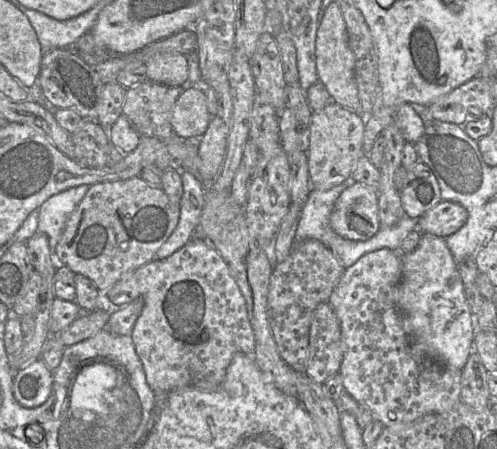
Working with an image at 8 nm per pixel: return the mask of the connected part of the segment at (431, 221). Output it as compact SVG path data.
M441 201L417 219L416 230L446 239L457 232L467 219L468 212L465 207L456 202Z

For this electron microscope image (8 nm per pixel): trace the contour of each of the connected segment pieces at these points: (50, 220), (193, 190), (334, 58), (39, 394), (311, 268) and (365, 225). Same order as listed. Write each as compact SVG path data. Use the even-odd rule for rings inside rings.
M79 185L47 199L39 208L38 232L46 234L53 256L61 239L66 221L81 202L90 186Z
M181 172L183 196L180 201L179 222L155 255L162 260L184 247L193 237L199 227L200 218L205 205L203 186L190 173Z
M336 1L330 3L319 23L316 36L316 68L319 80L333 102L359 113L361 102L355 80L355 58L349 44L346 23Z
M39 358L26 367L14 371L14 397L25 408L38 407L48 399L53 380L53 371L49 370Z
M309 239L296 244L283 262L276 264L270 278L267 313L273 338L282 359L295 372L304 372L309 351L309 331L313 313L321 303L328 303L333 290L338 285L345 267L339 262L331 249L322 242Z
M350 182L334 204L332 230L346 240L366 241L380 230L378 192L359 182Z

